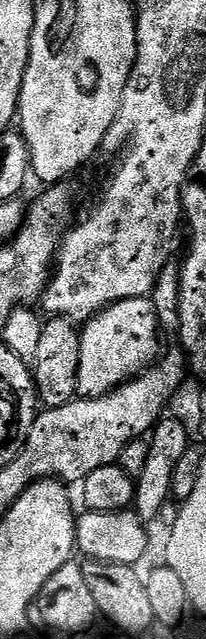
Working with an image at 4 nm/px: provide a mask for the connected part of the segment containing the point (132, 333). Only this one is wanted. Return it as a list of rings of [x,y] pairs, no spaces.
[[[151,297],[130,298],[111,302],[105,310],[99,310],[93,318],[83,323],[80,332],[82,352],[78,352],[78,388],[77,395],[82,398],[97,398],[110,393],[115,386],[121,386],[129,378],[136,377],[142,370],[148,369],[157,361],[161,353],[160,334],[162,327]]]

